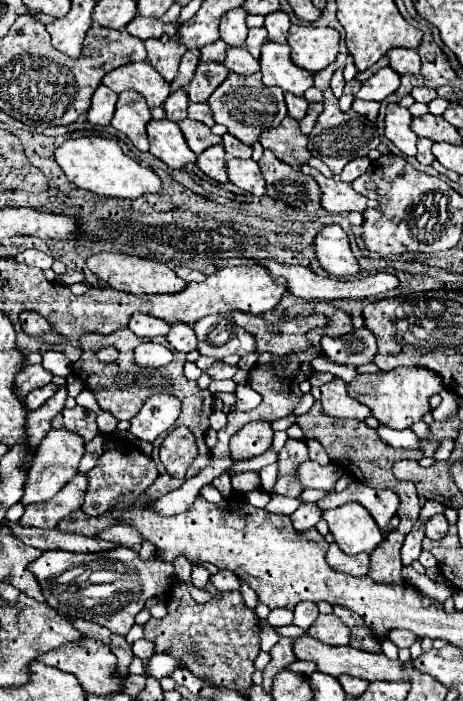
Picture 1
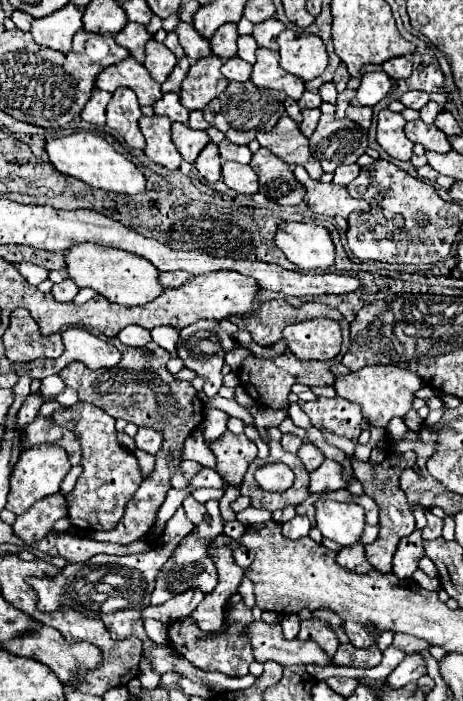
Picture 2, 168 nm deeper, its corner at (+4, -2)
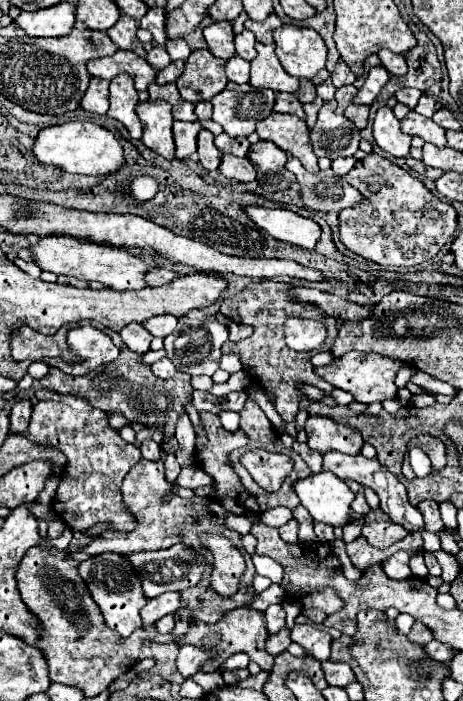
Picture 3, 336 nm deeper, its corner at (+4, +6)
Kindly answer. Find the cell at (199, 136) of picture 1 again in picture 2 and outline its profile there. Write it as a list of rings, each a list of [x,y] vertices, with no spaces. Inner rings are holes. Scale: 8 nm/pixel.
[[[173,122],[171,136],[173,136],[173,142],[175,142],[179,154],[187,162],[195,162],[197,156],[199,156],[199,152],[211,140],[205,130],[193,130],[187,124],[179,124],[179,122]]]

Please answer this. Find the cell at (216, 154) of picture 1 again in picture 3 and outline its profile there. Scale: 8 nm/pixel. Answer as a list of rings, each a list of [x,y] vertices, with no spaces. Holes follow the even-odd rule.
[[[201,130],[199,132],[199,142],[197,142],[197,154],[199,154],[199,162],[205,170],[217,170],[221,164],[221,152],[219,148],[213,144],[213,134],[209,130]]]

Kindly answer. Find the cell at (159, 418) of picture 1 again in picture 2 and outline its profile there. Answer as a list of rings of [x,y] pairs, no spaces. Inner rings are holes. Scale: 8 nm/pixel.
[[[139,428],[137,436],[135,436],[137,448],[145,450],[149,454],[157,454],[157,450],[161,448],[161,440],[163,440],[163,434],[155,432],[153,428]]]

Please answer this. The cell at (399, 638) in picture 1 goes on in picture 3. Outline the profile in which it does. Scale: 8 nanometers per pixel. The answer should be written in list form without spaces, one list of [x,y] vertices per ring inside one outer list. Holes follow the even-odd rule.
[[[415,622],[413,624],[413,628],[411,628],[411,632],[409,632],[409,638],[413,640],[413,642],[417,642],[417,644],[429,644],[431,640],[433,640],[433,632],[425,626],[425,624],[421,624],[421,622]]]

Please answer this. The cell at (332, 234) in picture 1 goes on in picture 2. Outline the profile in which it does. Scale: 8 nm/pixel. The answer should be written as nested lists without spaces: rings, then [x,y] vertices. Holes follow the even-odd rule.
[[[287,222],[277,230],[275,244],[305,272],[335,264],[335,246],[325,226]]]

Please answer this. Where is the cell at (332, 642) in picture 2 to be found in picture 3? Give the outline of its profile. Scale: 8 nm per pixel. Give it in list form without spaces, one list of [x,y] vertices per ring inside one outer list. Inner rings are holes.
[[[303,624],[303,626],[295,626],[291,630],[291,642],[299,644],[305,654],[317,658],[319,662],[329,660],[329,648],[331,648],[331,634],[327,630]]]

